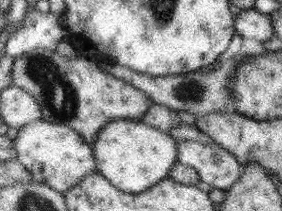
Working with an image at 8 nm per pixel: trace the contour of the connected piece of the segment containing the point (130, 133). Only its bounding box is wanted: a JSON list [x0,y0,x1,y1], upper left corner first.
[92,120,178,193]

